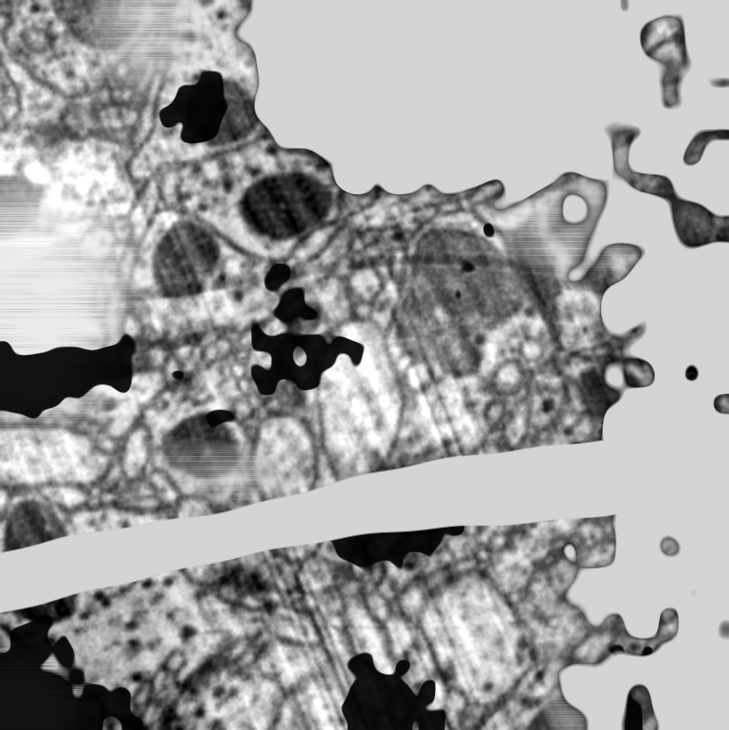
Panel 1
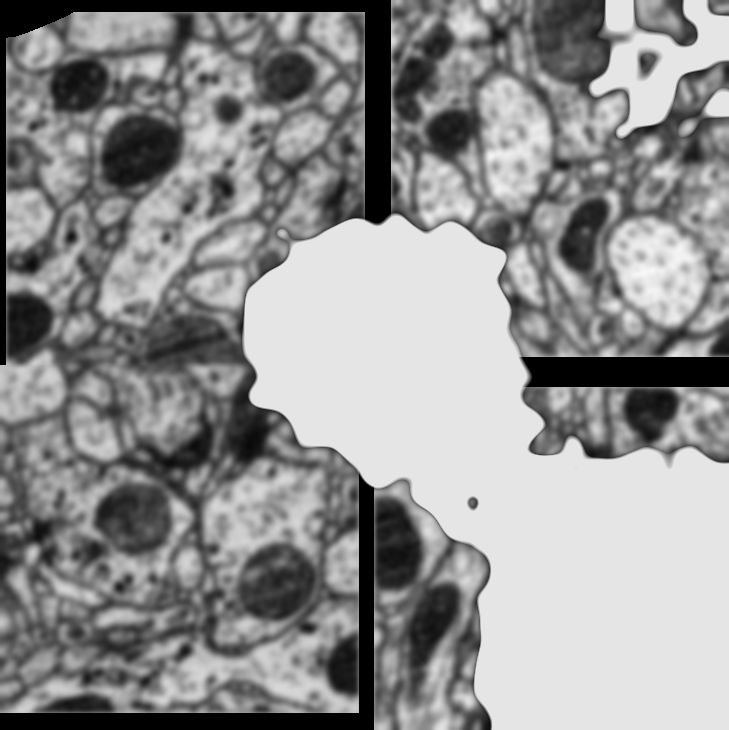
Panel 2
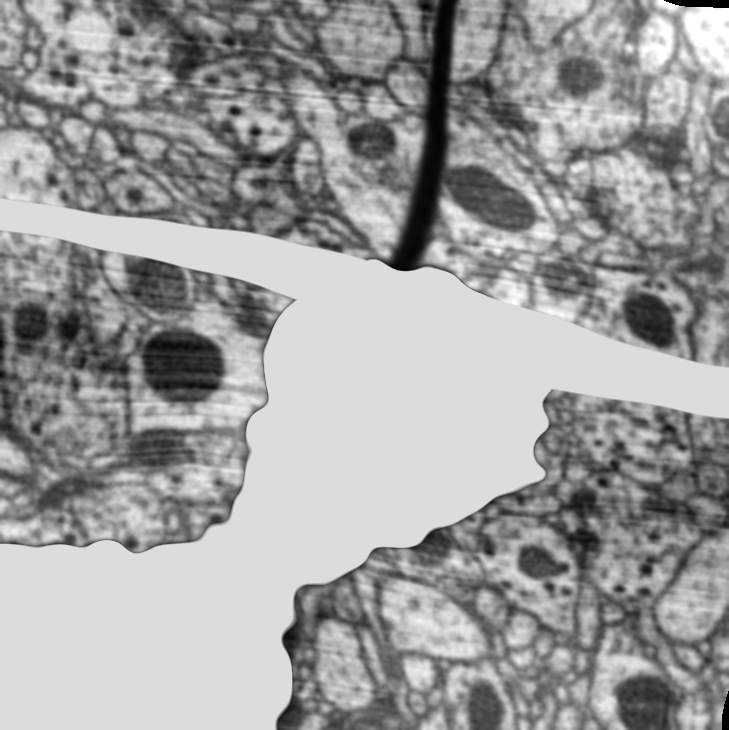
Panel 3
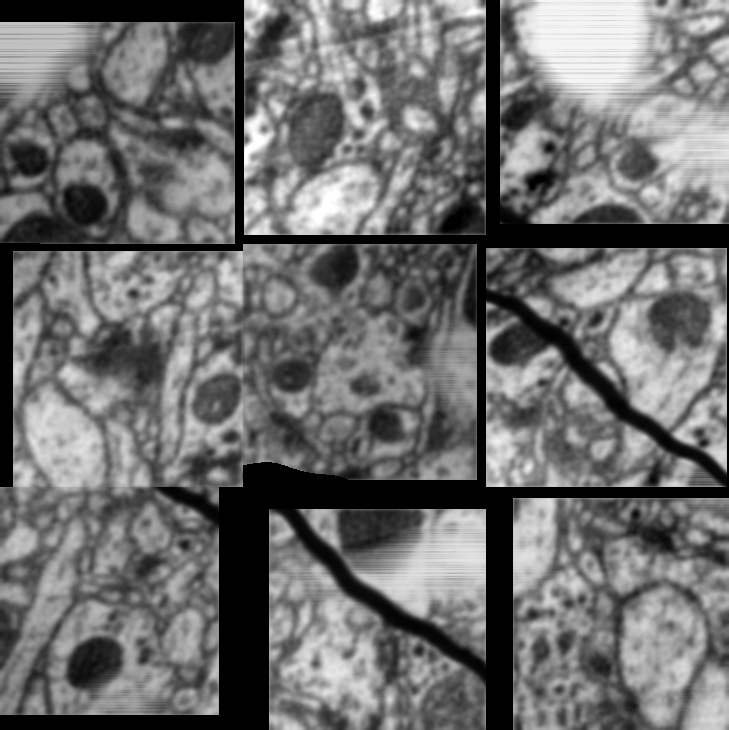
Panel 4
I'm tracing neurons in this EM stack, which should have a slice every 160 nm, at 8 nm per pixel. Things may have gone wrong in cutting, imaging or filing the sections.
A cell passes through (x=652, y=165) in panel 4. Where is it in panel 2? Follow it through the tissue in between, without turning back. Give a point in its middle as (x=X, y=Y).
(x=237, y=243)

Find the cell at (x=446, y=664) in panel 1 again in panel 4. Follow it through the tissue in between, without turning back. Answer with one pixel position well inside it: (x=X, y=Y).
(x=663, y=640)

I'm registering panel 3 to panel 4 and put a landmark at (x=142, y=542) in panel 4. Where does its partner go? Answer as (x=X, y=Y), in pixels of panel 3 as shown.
(x=612, y=196)

